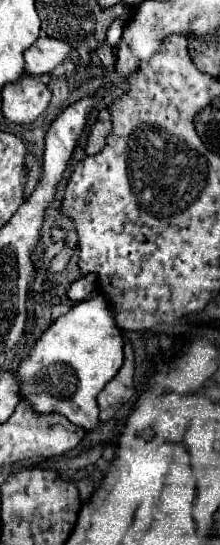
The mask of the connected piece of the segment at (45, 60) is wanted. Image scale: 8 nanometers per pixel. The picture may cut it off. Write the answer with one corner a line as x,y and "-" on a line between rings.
40,37
30,49
24,51
26,71
32,75
44,75
62,65
72,55
72,47
54,37

